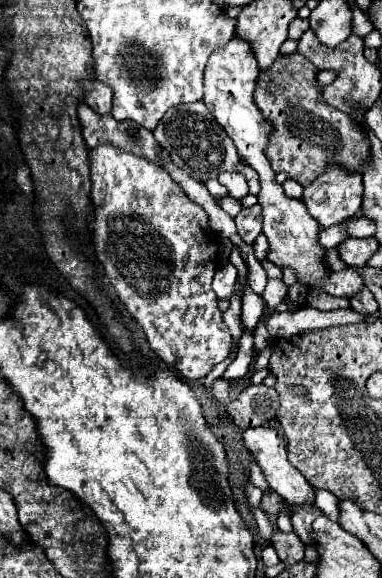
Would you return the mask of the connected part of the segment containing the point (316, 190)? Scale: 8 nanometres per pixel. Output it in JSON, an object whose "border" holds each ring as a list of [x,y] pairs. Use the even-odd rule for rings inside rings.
{"border":[[[328,165],[328,169],[304,189],[302,201],[308,209],[308,213],[320,223],[320,227],[332,227],[336,223],[342,223],[344,219],[352,217],[360,209],[362,191],[364,191],[360,181],[362,181],[360,173],[344,171],[344,167],[340,167],[340,165]]]}

